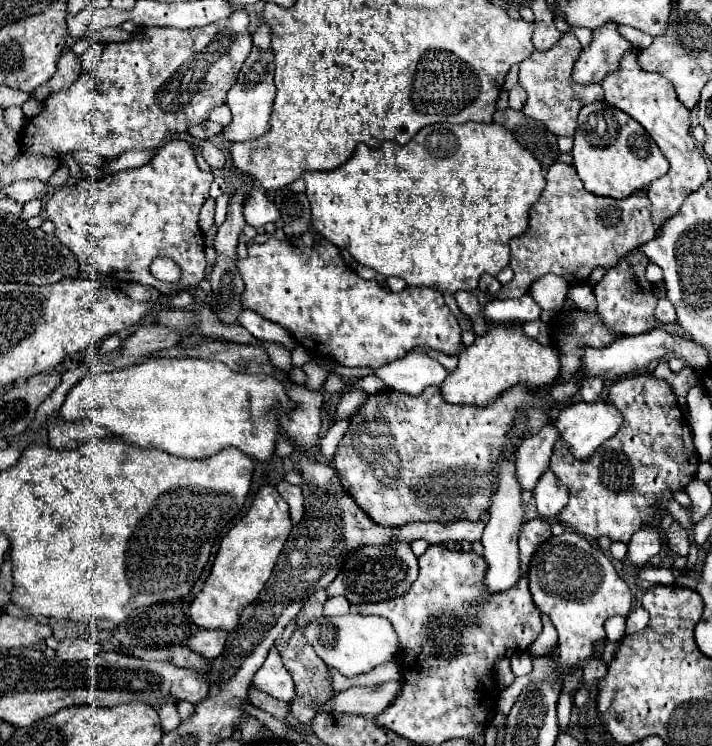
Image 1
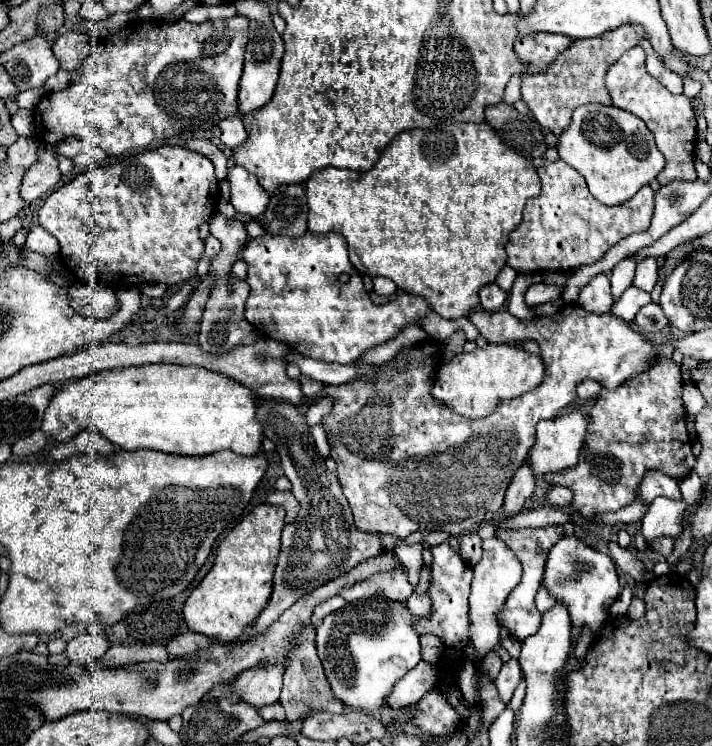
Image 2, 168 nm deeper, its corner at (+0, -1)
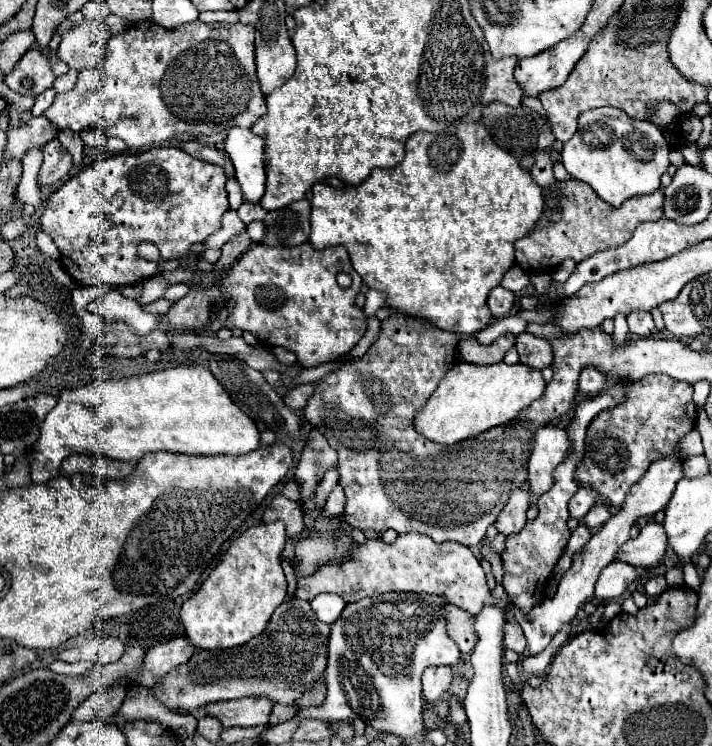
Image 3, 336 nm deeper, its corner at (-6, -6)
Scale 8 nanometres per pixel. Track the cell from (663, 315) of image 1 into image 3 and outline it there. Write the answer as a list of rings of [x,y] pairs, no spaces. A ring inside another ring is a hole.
[[[646,311],[630,313],[630,315],[626,315],[626,321],[628,321],[628,327],[630,327],[630,333],[634,333],[638,337],[650,337],[650,335],[656,333],[654,319]]]

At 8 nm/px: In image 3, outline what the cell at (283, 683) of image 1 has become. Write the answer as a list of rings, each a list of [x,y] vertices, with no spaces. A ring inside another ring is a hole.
[[[242,697],[224,703],[208,703],[204,709],[208,715],[216,717],[222,727],[254,727],[268,725],[272,703],[268,699]]]

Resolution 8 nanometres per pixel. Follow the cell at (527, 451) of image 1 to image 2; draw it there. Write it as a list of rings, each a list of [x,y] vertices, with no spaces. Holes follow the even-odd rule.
[[[524,460],[524,466],[520,466],[506,490],[506,500],[504,500],[504,508],[508,516],[514,516],[522,510],[524,500],[530,498],[534,494],[536,488],[536,476],[534,470],[530,466],[530,460]]]

